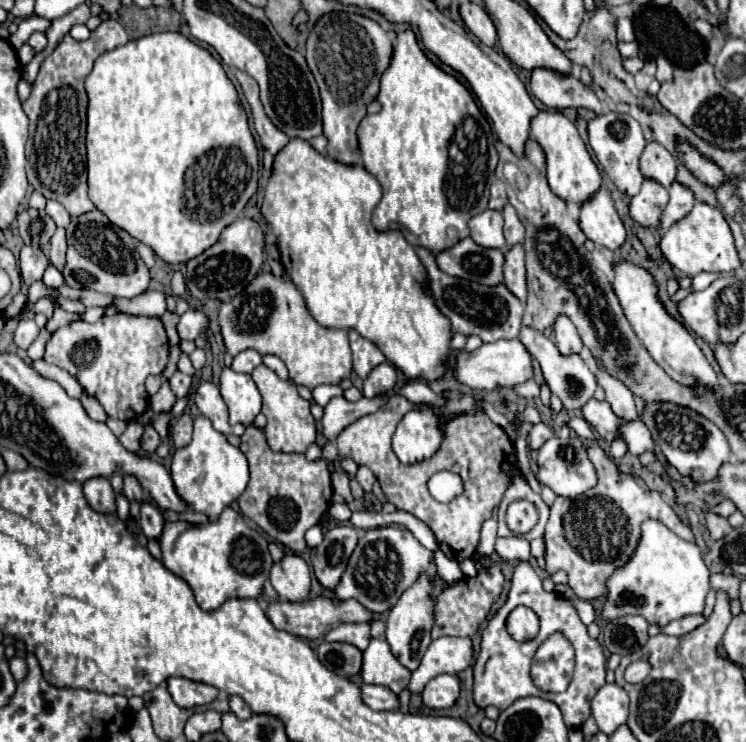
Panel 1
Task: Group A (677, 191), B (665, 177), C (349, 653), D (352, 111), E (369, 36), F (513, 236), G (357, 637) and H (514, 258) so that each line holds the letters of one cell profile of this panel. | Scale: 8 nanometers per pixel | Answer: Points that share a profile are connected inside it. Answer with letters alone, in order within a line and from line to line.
A
B
C
D E
F
G
H

